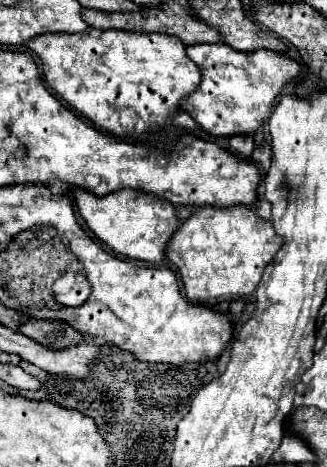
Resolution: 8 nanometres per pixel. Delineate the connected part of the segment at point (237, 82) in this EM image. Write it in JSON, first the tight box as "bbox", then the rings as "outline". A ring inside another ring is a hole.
{"bbox":[181,43,301,137],"outline":[[[199,43],[189,45],[185,51],[199,67],[201,83],[183,99],[181,109],[189,113],[205,133],[215,137],[253,135],[269,117],[281,87],[289,81],[293,83],[301,73],[301,65],[295,59],[269,49],[237,51],[225,43]]]}

